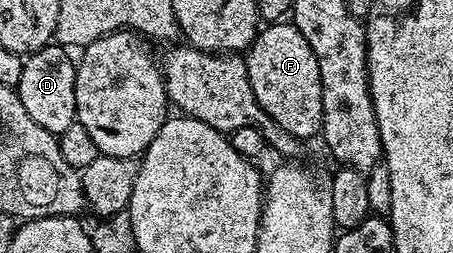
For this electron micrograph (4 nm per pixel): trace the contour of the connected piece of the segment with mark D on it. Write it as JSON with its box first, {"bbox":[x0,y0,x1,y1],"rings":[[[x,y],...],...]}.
{"bbox":[16,44,78,135],"rings":[[[57,44],[45,46],[29,55],[23,61],[20,84],[16,87],[20,104],[28,111],[28,116],[40,124],[49,134],[59,135],[78,117],[76,112],[76,62],[69,58],[67,51]]]}

